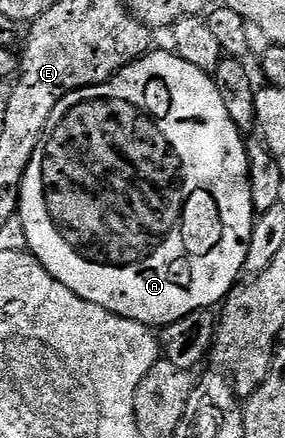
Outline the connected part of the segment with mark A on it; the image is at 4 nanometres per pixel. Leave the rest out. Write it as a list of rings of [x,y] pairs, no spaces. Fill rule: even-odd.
[[[157,51],[149,52],[147,55],[141,57],[139,61],[132,62],[131,65],[126,66],[125,69],[120,70],[116,76],[110,78],[108,81],[104,81],[101,85],[91,85],[85,89],[70,91],[58,103],[58,107],[54,107],[54,111],[48,116],[48,122],[44,128],[42,139],[30,159],[30,167],[26,167],[26,175],[20,184],[20,212],[18,214],[24,229],[27,231],[28,249],[32,256],[38,258],[42,265],[46,267],[60,283],[66,287],[70,287],[70,291],[74,291],[82,299],[106,307],[106,311],[116,313],[118,316],[125,317],[126,319],[140,321],[143,325],[149,327],[163,327],[174,323],[178,319],[182,319],[182,315],[190,315],[190,311],[212,309],[213,307],[219,306],[224,298],[227,297],[228,292],[232,290],[232,286],[241,280],[242,274],[245,272],[244,264],[246,263],[248,244],[250,243],[254,222],[254,210],[251,201],[251,179],[249,177],[250,150],[248,151],[247,147],[244,146],[245,134],[234,123],[230,111],[226,111],[226,103],[218,91],[215,80],[213,80],[207,72],[200,70],[192,63],[188,63],[186,59],[177,56],[175,52],[156,52]]]

